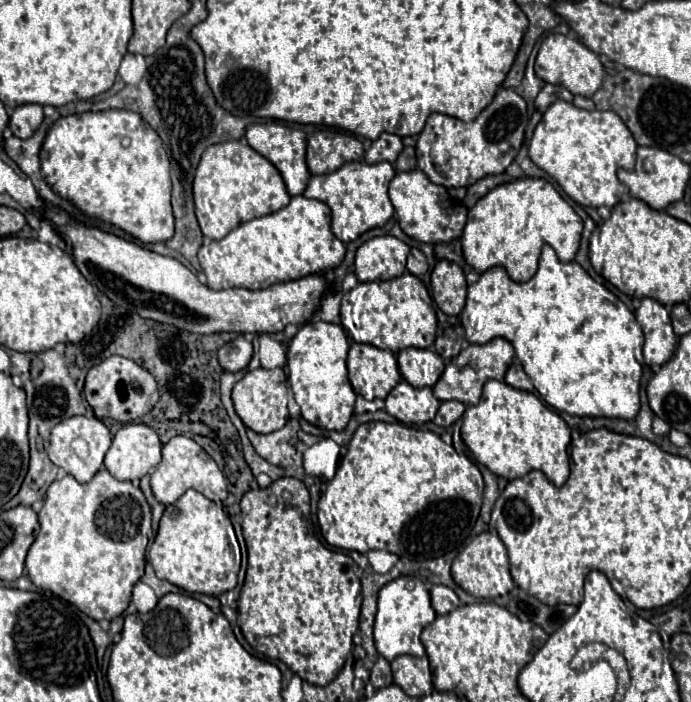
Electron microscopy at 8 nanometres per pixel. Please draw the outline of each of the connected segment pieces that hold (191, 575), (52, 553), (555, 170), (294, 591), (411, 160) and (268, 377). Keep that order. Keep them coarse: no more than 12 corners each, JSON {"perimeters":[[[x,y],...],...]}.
{"perimeters":[[[186,490],[148,558],[160,580],[220,596],[241,550],[222,505]],[[104,468],[54,480],[26,556],[94,620],[128,608],[150,506]],[[556,100],[528,156],[574,202],[612,208],[636,142],[614,112]],[[298,478],[246,492],[238,626],[326,686],[363,600]],[[412,146],[400,152],[396,166],[398,172],[416,168],[416,152]],[[282,368],[250,370],[232,390],[236,414],[258,432],[288,414]]]}

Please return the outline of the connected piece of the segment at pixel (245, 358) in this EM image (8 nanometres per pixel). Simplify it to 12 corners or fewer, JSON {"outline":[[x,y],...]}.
{"outline":[[234,338],[218,350],[218,362],[238,372],[252,358],[252,342]]}

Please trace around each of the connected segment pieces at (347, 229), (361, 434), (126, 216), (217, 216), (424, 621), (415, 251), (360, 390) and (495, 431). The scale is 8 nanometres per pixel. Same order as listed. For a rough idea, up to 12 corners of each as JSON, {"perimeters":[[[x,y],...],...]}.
{"perimeters":[[[348,162],[312,176],[304,196],[328,204],[352,242],[394,206],[390,162]],[[360,424],[318,501],[330,546],[468,542],[478,467],[438,434]],[[130,110],[58,118],[46,184],[144,244],[174,236],[170,160]],[[242,140],[206,148],[194,176],[202,234],[290,202],[280,172]],[[414,576],[378,592],[374,644],[388,662],[426,656],[420,632],[436,618]],[[418,248],[408,256],[408,272],[416,276],[428,270],[426,257]],[[352,344],[348,378],[366,400],[386,398],[400,382],[396,356]],[[488,380],[462,416],[474,460],[514,480],[570,474],[570,428],[532,392]]]}

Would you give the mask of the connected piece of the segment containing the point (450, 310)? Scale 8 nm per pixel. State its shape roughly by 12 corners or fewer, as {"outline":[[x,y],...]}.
{"outline":[[440,260],[430,276],[444,314],[466,304],[466,278],[456,262]]}

